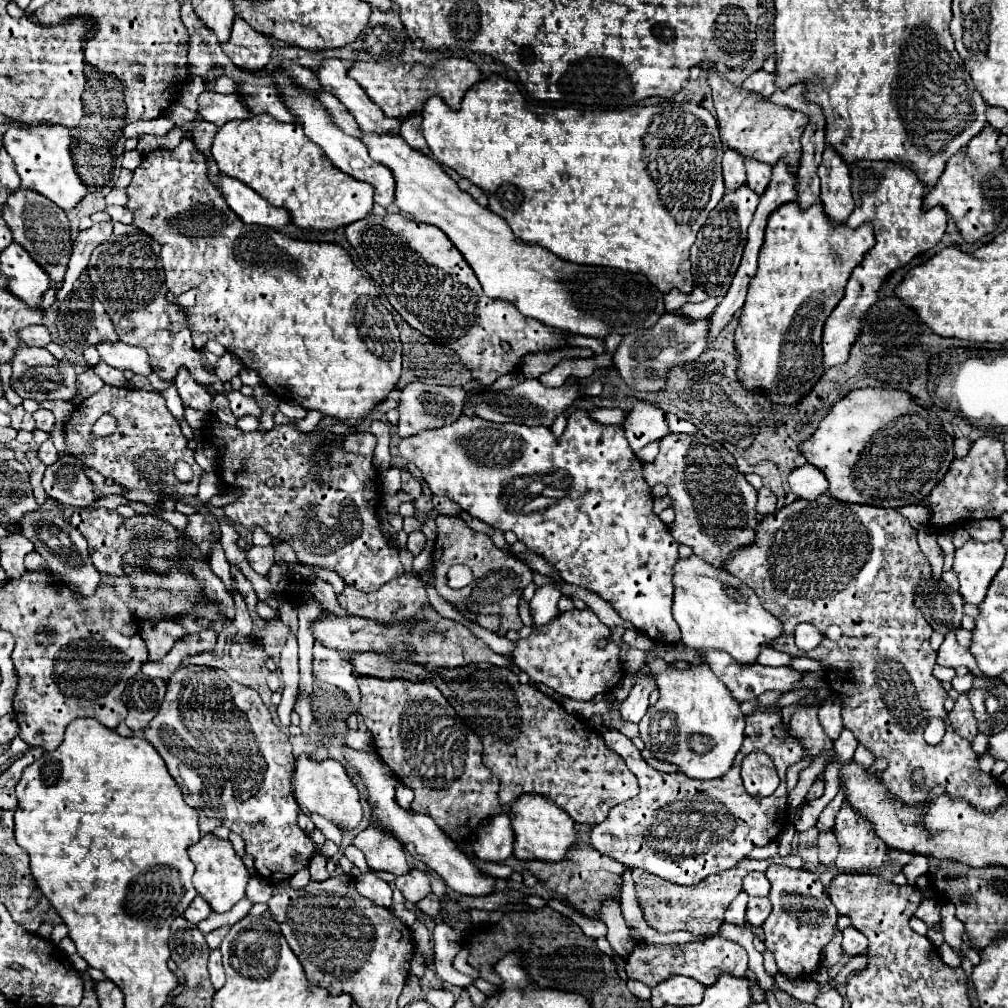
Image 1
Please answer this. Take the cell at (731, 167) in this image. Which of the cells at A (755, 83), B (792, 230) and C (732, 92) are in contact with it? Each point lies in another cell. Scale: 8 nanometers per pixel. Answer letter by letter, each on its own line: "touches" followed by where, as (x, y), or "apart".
A: apart
B: apart
C: touches (735, 151)

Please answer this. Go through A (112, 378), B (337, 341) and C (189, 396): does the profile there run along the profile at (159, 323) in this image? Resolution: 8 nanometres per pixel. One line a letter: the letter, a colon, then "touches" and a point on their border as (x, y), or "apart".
A: apart
B: touches (159, 254)
C: touches (190, 376)

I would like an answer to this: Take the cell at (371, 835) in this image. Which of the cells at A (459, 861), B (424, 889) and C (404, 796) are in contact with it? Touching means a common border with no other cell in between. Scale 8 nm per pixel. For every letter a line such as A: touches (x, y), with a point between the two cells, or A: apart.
A: touches (394, 836)
B: touches (404, 873)
C: apart

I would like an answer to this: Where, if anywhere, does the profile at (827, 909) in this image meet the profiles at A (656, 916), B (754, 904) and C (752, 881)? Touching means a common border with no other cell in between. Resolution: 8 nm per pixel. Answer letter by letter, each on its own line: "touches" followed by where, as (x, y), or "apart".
A: touches (784, 865)
B: touches (770, 911)
C: touches (768, 882)

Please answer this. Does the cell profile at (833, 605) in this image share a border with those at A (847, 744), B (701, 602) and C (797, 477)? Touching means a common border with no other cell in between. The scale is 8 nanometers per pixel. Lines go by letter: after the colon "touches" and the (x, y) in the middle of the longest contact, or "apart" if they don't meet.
A: touches (852, 734)
B: touches (759, 601)
C: touches (814, 499)

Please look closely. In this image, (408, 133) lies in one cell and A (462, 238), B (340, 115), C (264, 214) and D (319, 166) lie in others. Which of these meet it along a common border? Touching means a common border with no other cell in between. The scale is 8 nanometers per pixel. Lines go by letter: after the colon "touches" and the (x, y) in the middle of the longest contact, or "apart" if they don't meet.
A: touches (413, 148)
B: apart
C: apart
D: apart

